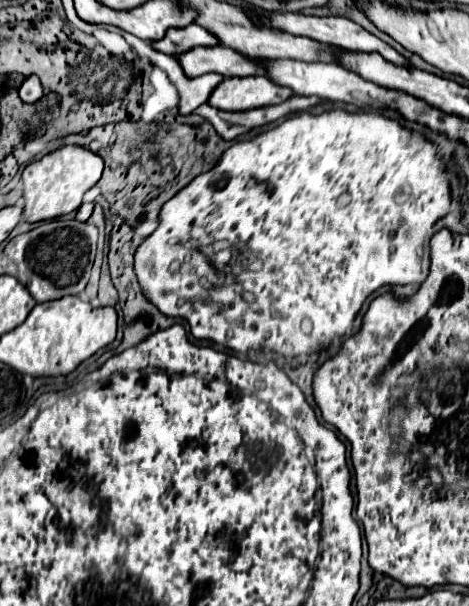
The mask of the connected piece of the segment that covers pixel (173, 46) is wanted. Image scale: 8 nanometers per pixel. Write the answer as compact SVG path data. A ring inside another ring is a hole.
M193 25L193 27L173 27L173 31L165 33L165 39L151 43L153 49L157 49L165 55L179 55L197 45L213 47L213 45L219 45L219 41L203 27Z

